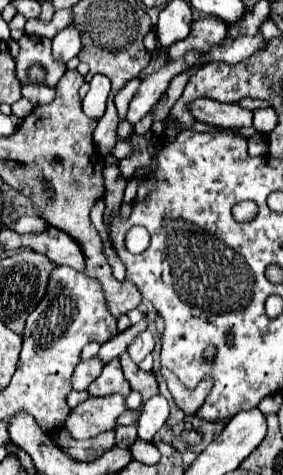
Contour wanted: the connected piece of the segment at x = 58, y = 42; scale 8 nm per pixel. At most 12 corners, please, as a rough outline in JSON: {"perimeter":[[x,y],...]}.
{"perimeter":[[75,27],[59,31],[53,39],[53,57],[67,63],[81,49]]}

